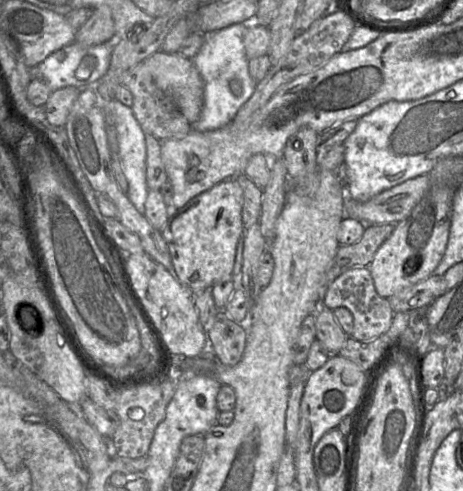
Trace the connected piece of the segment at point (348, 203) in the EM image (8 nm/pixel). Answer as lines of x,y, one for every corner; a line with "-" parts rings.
421,175
384,190
366,202
359,202
345,192
345,216
357,219
366,225
397,224
407,218
413,208
429,191
432,179

